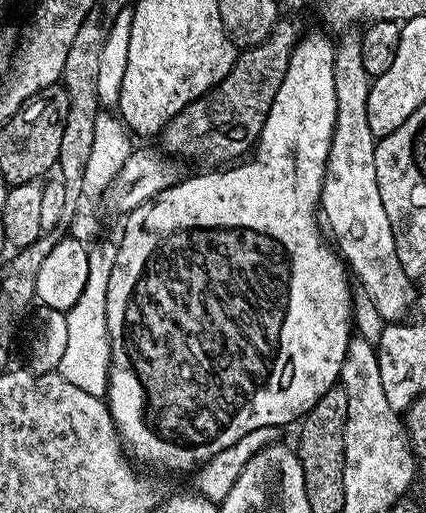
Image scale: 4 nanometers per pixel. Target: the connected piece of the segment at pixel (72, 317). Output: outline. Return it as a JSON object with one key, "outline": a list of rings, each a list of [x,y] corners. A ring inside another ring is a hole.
{"outline":[[[99,239],[88,248],[89,279],[85,279],[85,291],[81,299],[66,310],[69,339],[65,342],[65,353],[61,355],[58,372],[73,387],[89,391],[89,395],[106,398],[107,376],[111,373],[111,340],[107,334],[107,292],[109,275],[113,275],[113,263],[117,263],[118,244],[114,240]]]}

